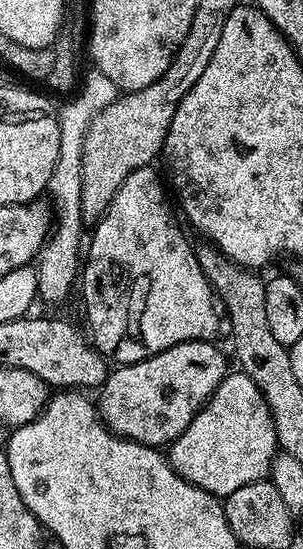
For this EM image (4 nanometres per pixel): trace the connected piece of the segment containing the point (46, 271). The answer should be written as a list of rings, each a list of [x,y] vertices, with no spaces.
[[[89,71],[85,77],[83,74],[78,92],[68,99],[73,101],[66,102],[62,107],[59,106],[58,163],[54,163],[54,175],[50,175],[50,183],[46,190],[54,220],[48,237],[40,249],[40,256],[34,262],[38,297],[41,302],[43,300],[64,301],[71,295],[75,285],[77,288],[78,278],[82,273],[80,236],[86,233],[86,226],[82,219],[82,143],[86,139],[86,131],[94,115],[98,115],[102,107],[110,107],[110,103],[114,103],[117,96],[118,86],[113,78],[105,73]]]

